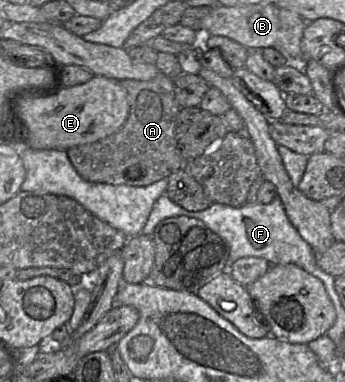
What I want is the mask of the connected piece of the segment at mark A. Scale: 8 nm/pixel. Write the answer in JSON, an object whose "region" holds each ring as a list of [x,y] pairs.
{"region":[[[161,72],[148,81],[127,79],[121,81],[121,84],[128,94],[129,102],[129,115],[123,127],[99,141],[72,147],[67,150],[67,155],[77,172],[87,181],[134,187],[148,186],[168,178],[185,165],[186,161],[177,147],[175,137],[175,120],[181,107],[175,98],[173,79]]]}

